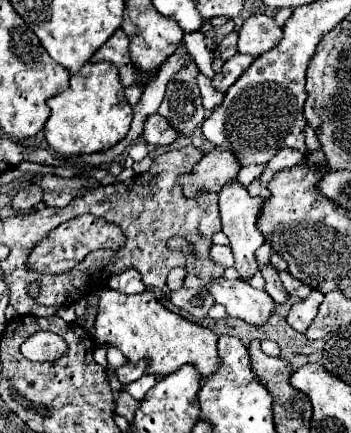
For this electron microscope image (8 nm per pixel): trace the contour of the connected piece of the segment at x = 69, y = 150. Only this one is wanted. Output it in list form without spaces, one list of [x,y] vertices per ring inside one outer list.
[[[108,61],[86,63],[82,71],[70,77],[70,87],[64,93],[48,99],[48,107],[52,115],[46,121],[44,135],[48,145],[64,157],[110,149],[128,135],[132,123],[132,107],[126,101],[118,69]]]

